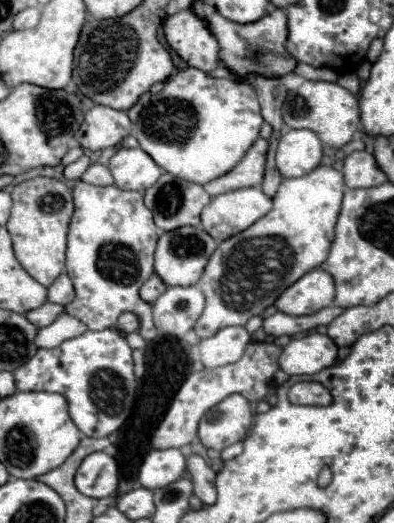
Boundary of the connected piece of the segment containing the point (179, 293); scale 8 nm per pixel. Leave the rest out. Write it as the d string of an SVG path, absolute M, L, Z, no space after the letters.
M168 287L152 305L154 325L160 333L182 337L194 329L204 309L204 295L198 287Z

